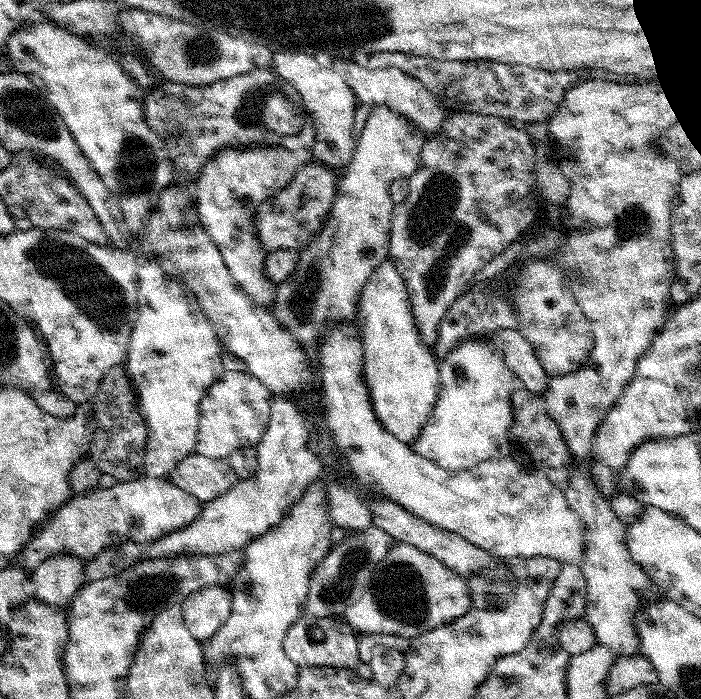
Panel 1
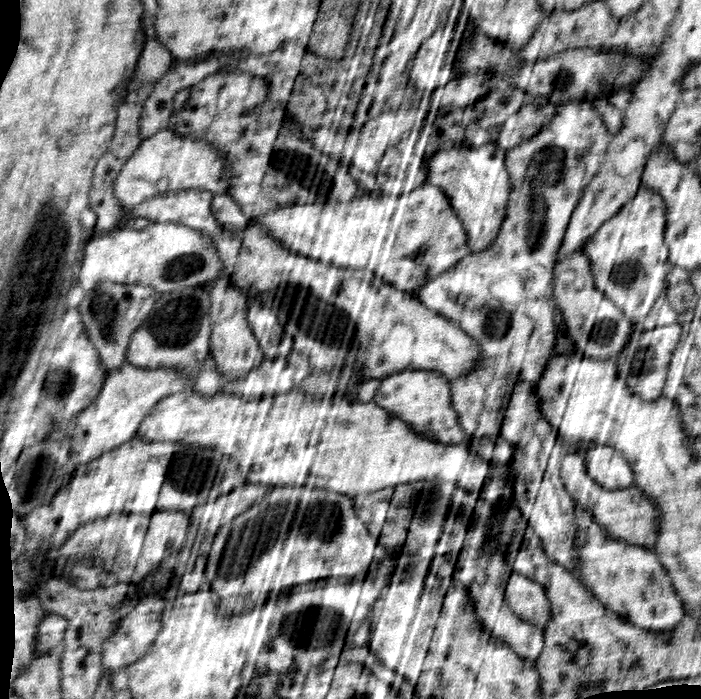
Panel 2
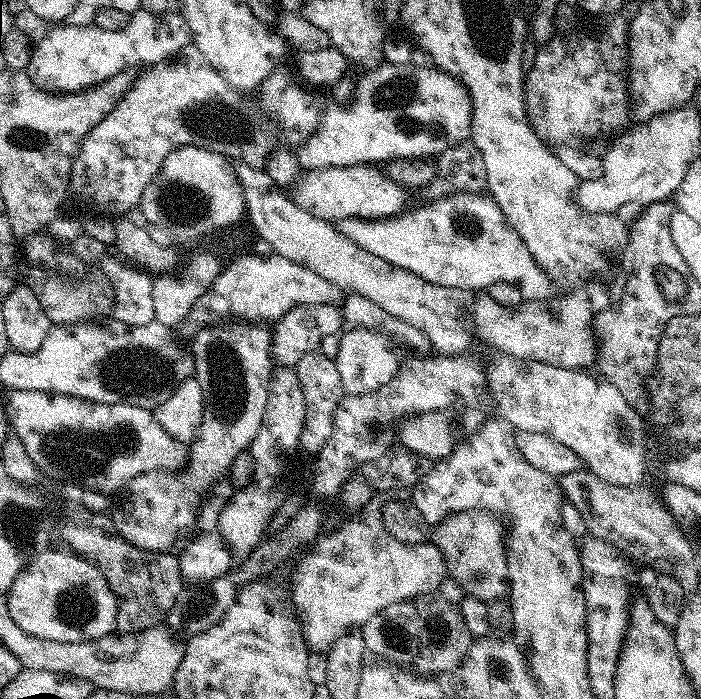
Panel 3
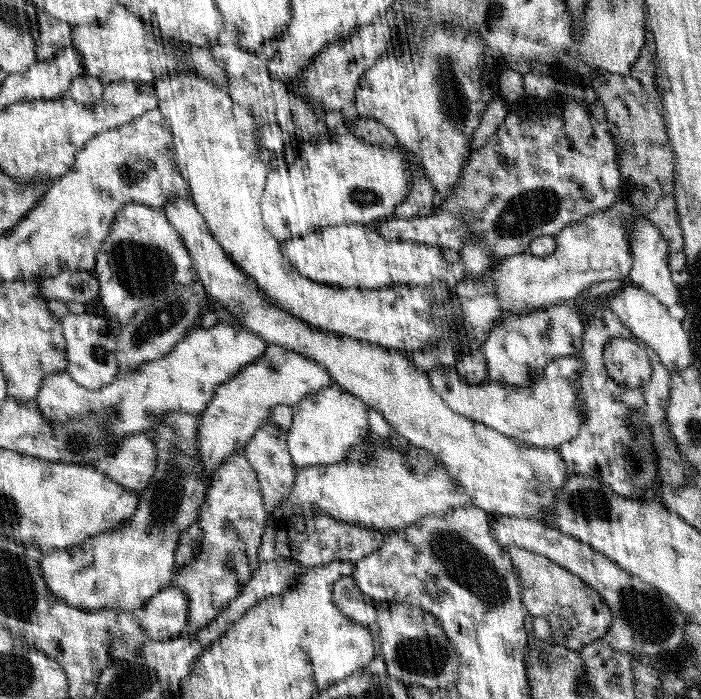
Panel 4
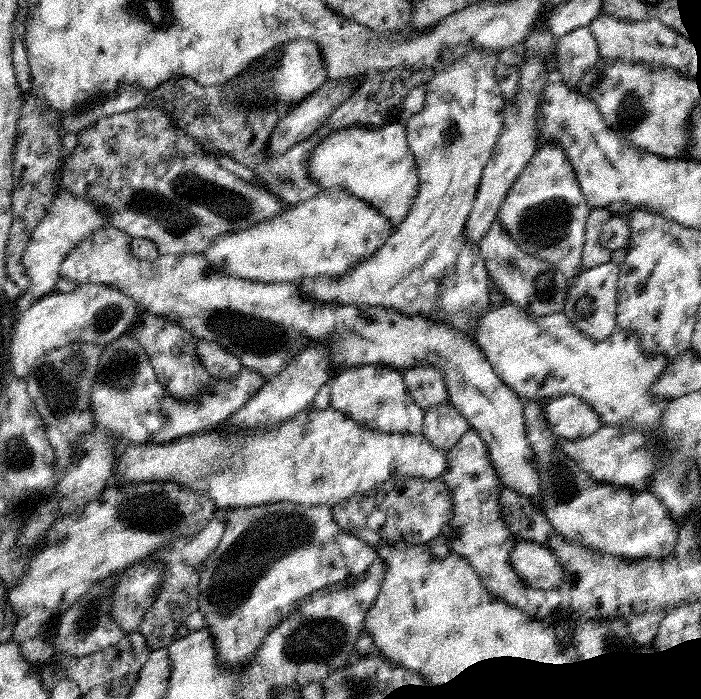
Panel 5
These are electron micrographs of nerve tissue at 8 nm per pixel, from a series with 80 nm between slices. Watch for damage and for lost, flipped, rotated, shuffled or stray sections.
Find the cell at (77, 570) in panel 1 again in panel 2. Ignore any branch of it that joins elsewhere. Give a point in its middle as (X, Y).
(525, 600)

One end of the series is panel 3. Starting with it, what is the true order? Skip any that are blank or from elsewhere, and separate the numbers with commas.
3, 4, 1, 5, 2

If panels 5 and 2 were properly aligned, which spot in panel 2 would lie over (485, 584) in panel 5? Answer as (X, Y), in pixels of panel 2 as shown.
(484, 611)

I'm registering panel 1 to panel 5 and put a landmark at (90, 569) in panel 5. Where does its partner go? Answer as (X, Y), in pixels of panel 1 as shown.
(80, 122)

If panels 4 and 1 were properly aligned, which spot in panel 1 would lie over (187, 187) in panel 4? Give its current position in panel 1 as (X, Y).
(478, 542)

